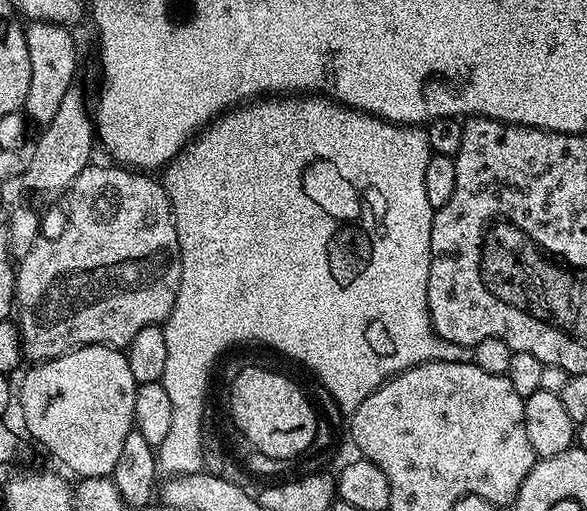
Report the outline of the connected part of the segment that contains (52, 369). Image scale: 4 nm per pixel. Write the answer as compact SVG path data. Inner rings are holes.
M84 344L80 348L74 348L71 352L62 354L53 360L42 360L31 365L32 369L24 376L20 388L18 384L18 404L20 400L20 412L24 415L24 428L57 460L65 464L72 472L77 472L77 477L86 476L111 476L117 465L118 454L121 453L123 440L134 429L132 419L134 418L134 394L136 393L136 379L130 374L130 362L127 355L121 349L112 348L109 344Z

